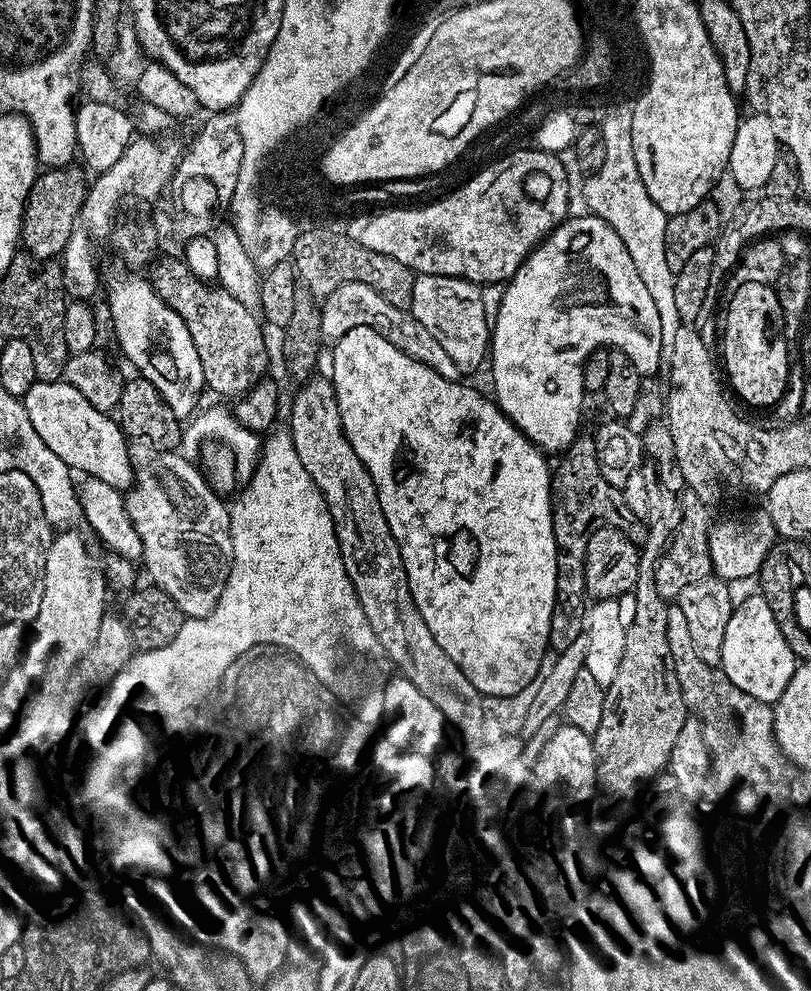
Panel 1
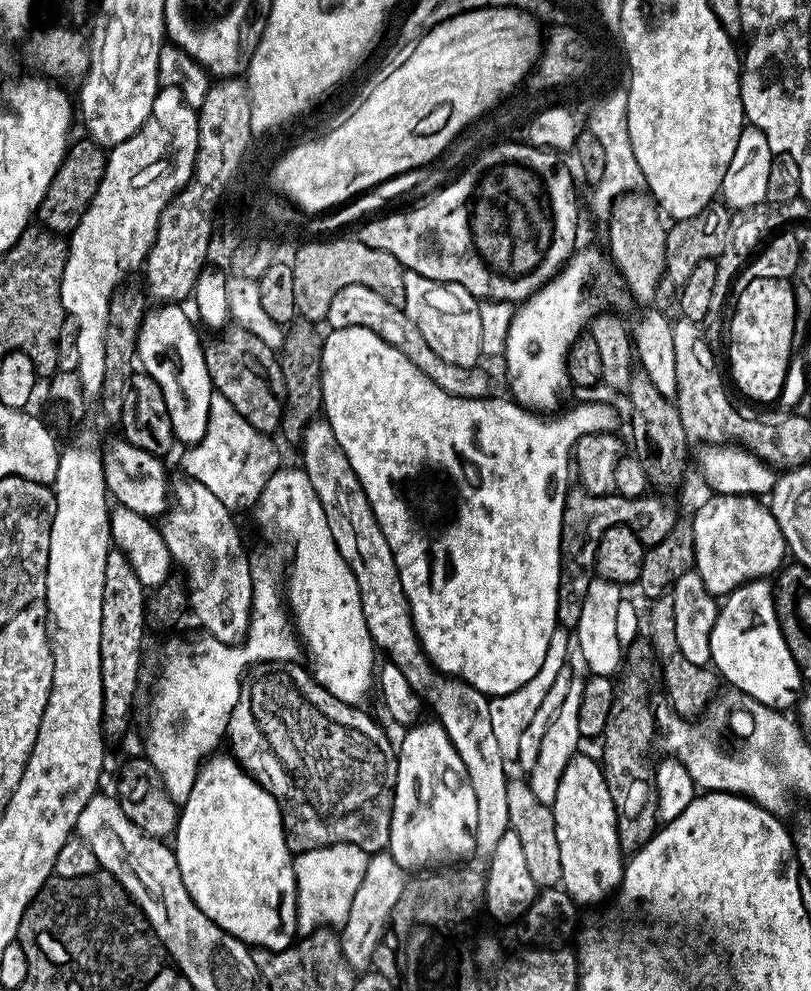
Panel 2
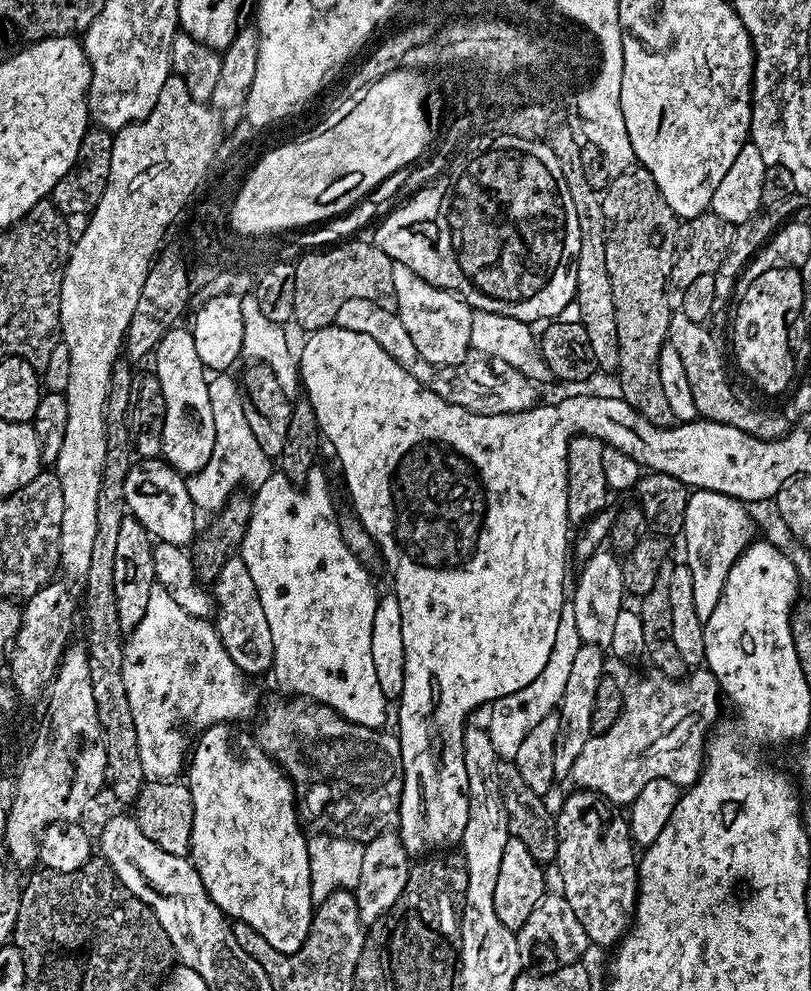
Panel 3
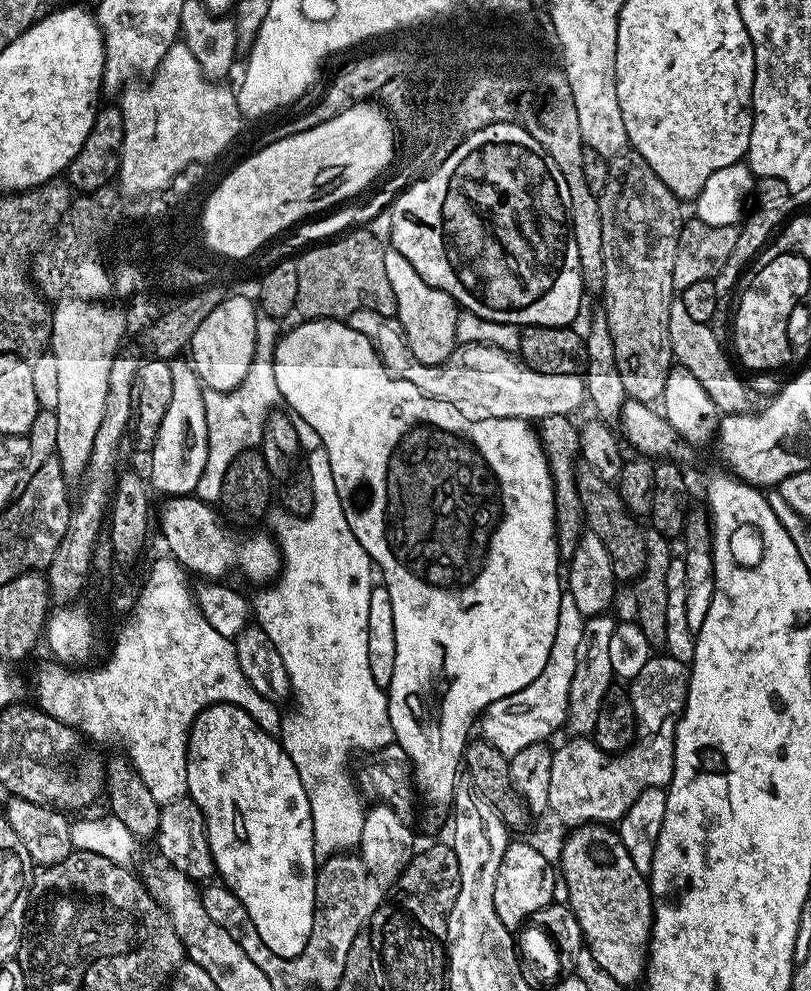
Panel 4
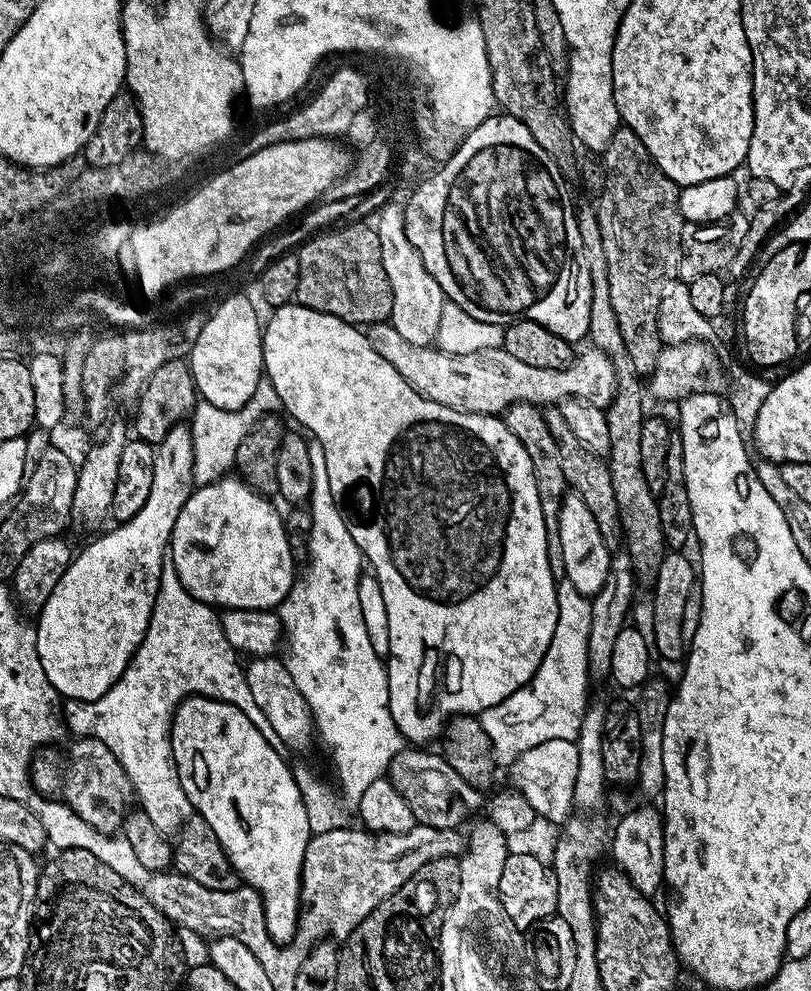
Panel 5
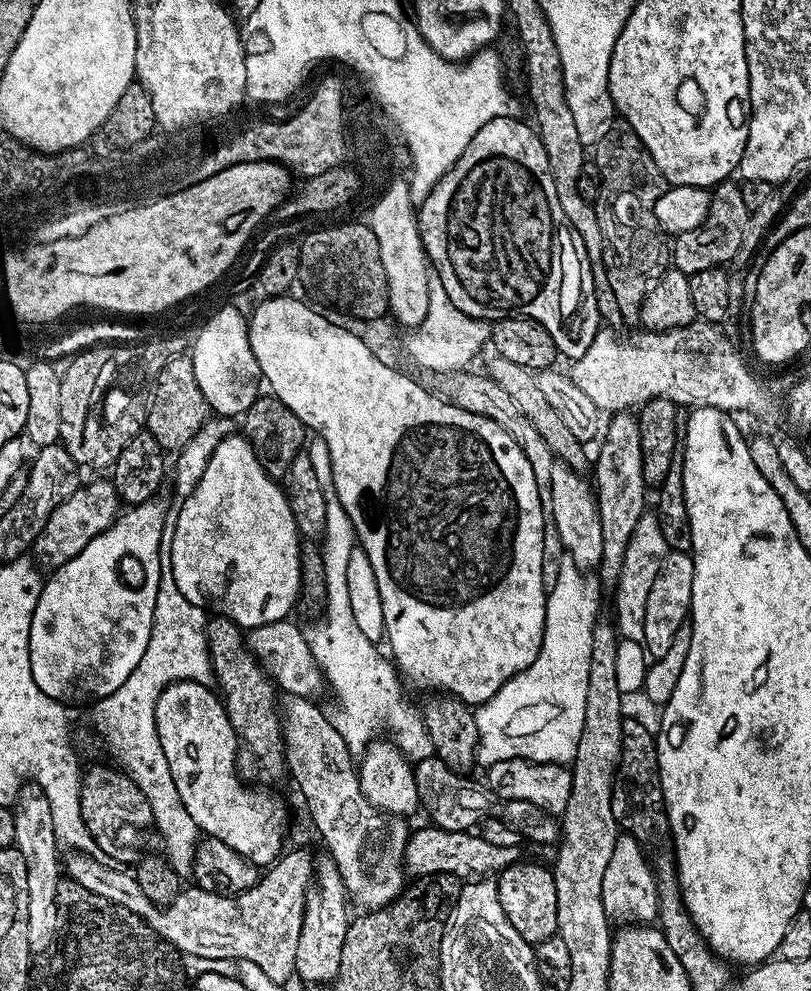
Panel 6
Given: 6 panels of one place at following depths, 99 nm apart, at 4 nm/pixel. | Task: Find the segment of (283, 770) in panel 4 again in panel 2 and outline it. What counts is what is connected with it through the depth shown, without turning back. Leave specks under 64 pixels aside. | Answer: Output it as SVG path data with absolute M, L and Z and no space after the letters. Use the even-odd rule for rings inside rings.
M213 754L204 761L204 765L200 767L198 778L194 782L194 790L190 790L188 797L182 801L180 820L176 824L176 831L174 833L174 841L176 840L174 851L176 853L176 861L178 862L178 870L182 874L182 883L186 885L190 898L194 898L198 910L202 910L202 914L206 914L206 918L210 918L210 922L222 926L222 930L226 930L226 934L238 938L243 944L255 946L257 949L266 952L281 952L292 947L298 933L296 930L296 875L292 865L294 855L287 846L283 818L279 812L279 802L249 772L245 772L243 765L239 761L233 759L228 754L225 754L225 756L220 755Z

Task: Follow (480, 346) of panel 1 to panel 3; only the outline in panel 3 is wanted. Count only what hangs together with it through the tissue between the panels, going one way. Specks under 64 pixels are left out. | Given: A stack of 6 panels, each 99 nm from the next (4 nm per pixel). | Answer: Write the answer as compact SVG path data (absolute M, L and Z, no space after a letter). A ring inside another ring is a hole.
M393 263L394 294L398 294L396 312L406 326L408 340L414 342L417 357L432 366L455 366L469 359L472 348L471 326L473 309L465 300L445 288L436 288L430 282L418 278L414 270ZM444 364L444 365L440 365Z

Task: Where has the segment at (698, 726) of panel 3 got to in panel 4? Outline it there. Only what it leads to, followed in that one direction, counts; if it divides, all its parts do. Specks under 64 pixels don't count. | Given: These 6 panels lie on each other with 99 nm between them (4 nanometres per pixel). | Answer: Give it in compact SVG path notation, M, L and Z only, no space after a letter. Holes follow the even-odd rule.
M656 654L642 666L641 673L629 681L628 689L634 707L636 739L619 754L609 754L596 745L591 738L568 738L568 741L552 753L550 766L550 794L548 807L558 814L567 826L579 826L593 822L619 822L628 814L630 806L647 788L664 788L672 781L674 770L674 738L676 723L684 712L688 697L688 674L690 668L667 654Z

